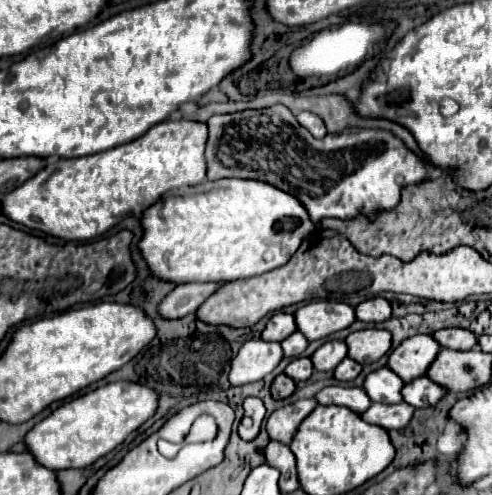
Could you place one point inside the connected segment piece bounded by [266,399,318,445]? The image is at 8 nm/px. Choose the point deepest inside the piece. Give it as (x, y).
(282, 424)

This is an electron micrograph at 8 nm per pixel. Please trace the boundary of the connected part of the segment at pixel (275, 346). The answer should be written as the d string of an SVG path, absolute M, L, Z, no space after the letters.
M250 339L242 345L234 361L230 361L230 385L246 385L264 379L282 361L280 343Z

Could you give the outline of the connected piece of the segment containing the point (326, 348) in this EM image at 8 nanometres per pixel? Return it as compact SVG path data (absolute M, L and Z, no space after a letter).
M326 341L312 353L312 363L316 371L334 371L338 363L346 357L346 343L344 341Z

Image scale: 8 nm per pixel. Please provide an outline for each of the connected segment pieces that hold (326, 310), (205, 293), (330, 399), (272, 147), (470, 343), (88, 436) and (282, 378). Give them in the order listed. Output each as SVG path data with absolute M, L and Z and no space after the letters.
M312 301L302 305L294 313L294 319L298 331L308 341L316 341L350 327L356 321L356 315L354 309L342 301Z
M186 283L176 285L158 305L162 319L180 319L188 313L194 313L208 297L220 287L220 283Z
M324 387L320 393L316 393L316 401L320 405L342 405L358 415L372 405L362 387Z
M284 105L214 115L206 125L208 181L226 177L264 181L302 201L314 223L326 217L354 219L364 215L374 219L380 211L398 205L404 187L426 181L434 171L428 161L422 163L388 131L360 129L316 141Z
M440 329L434 333L434 339L440 343L440 347L454 349L454 351L466 351L476 347L476 335L470 333L468 329Z
M126 381L108 383L86 395L62 403L44 421L34 425L26 437L26 451L46 469L82 469L92 465L102 455L118 447L134 429L138 429L158 407L158 395L154 389L144 385L134 385Z
M278 375L276 379L274 379L274 383L272 383L272 397L274 399L286 399L286 397L290 397L292 393L294 393L294 389L296 389L296 385L294 385L294 381L288 377L288 375Z

